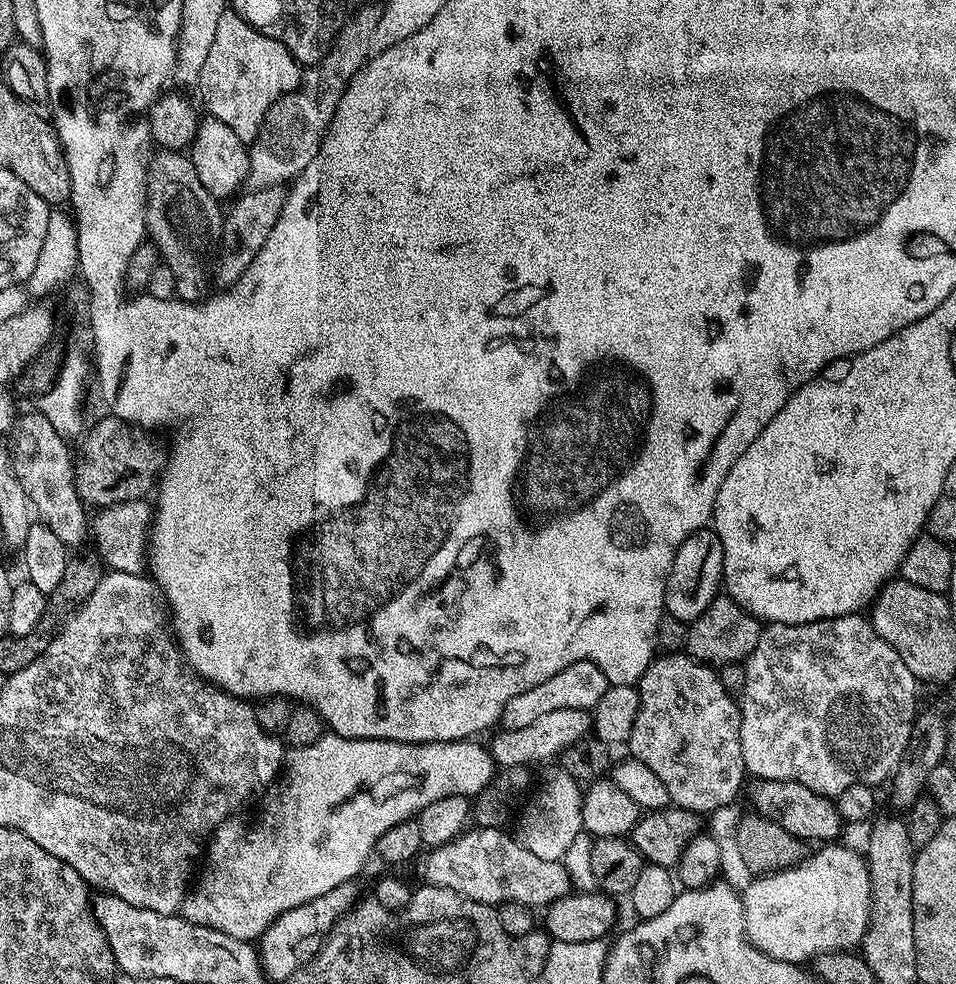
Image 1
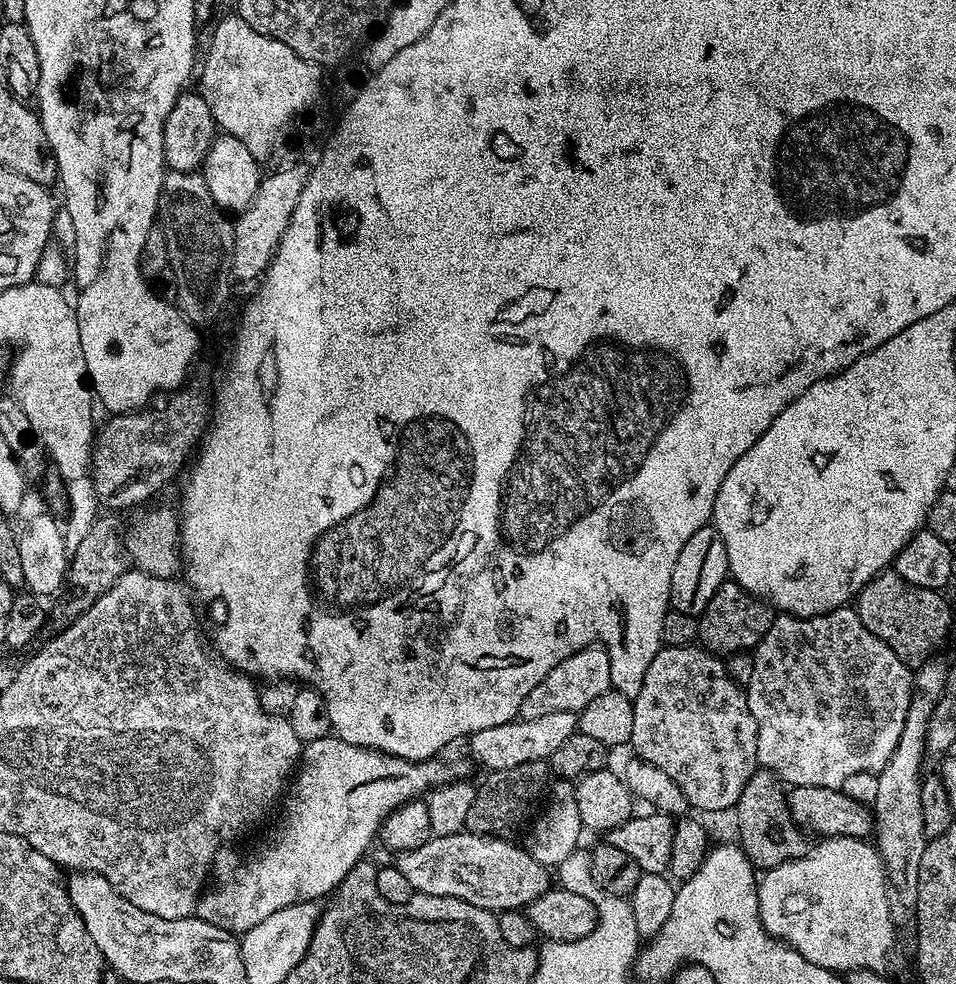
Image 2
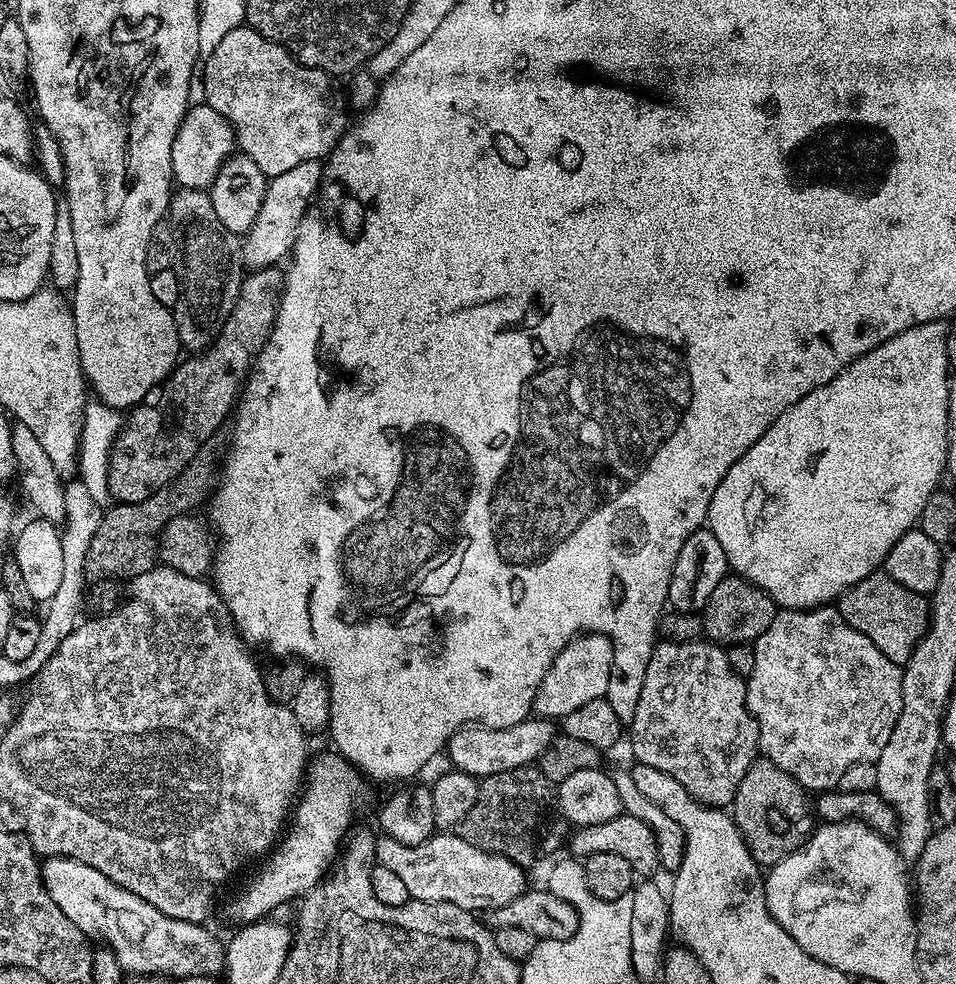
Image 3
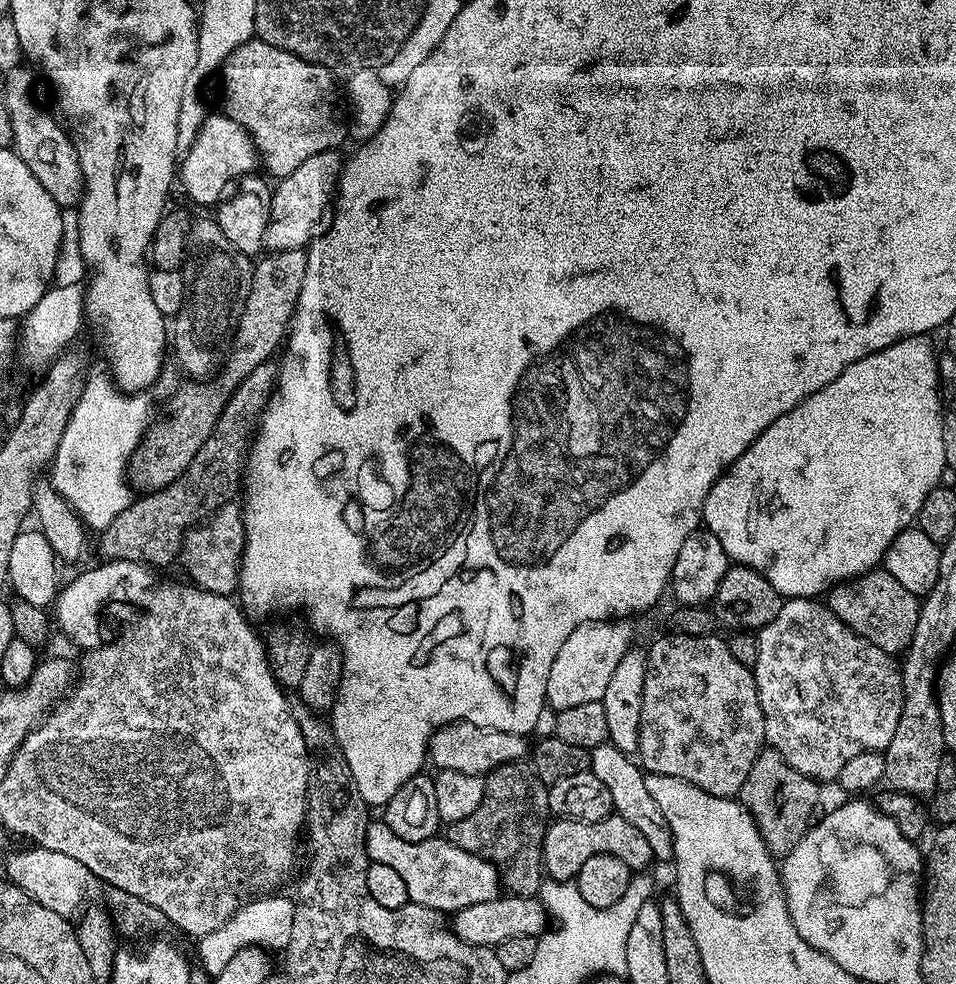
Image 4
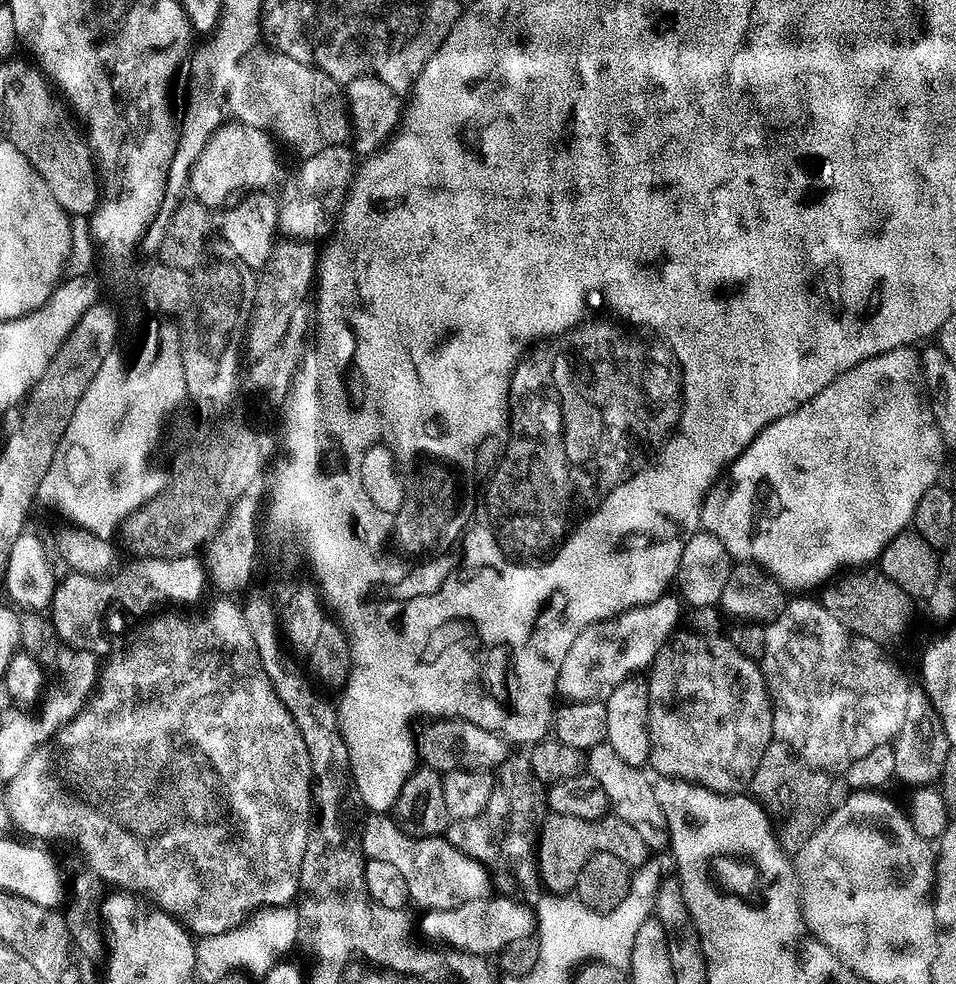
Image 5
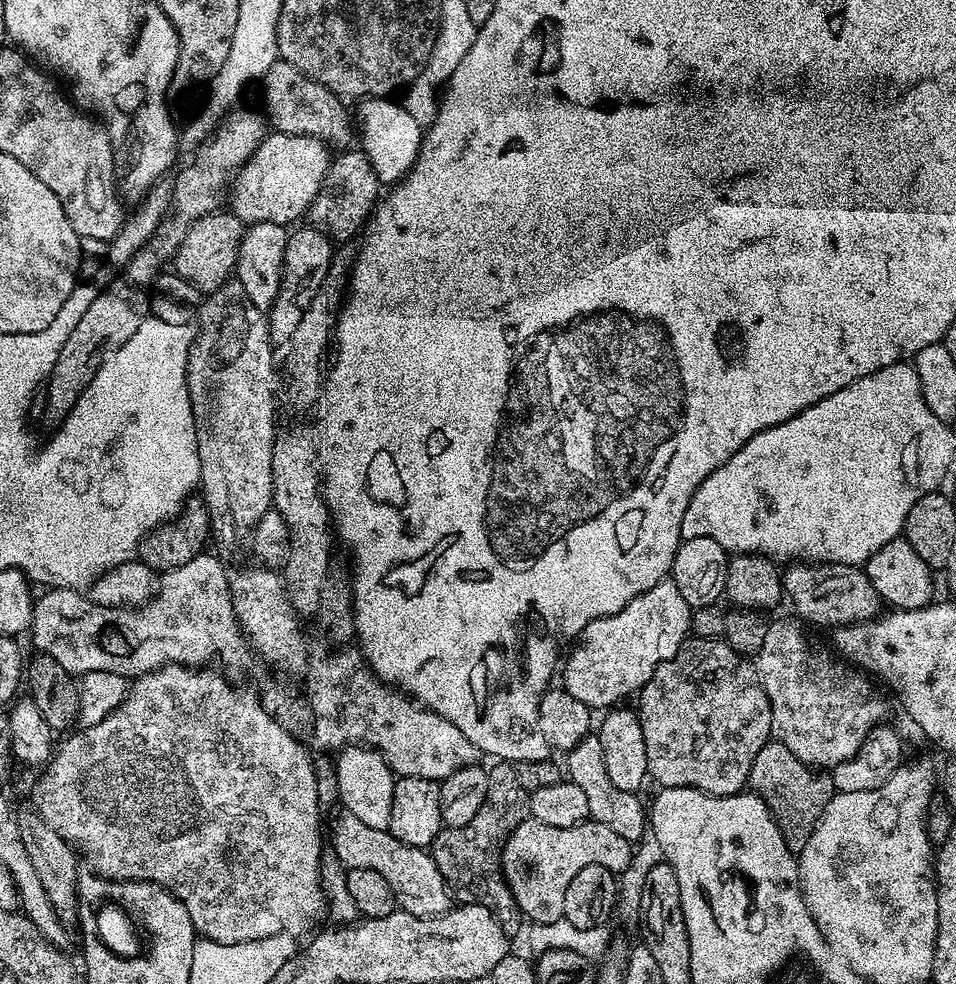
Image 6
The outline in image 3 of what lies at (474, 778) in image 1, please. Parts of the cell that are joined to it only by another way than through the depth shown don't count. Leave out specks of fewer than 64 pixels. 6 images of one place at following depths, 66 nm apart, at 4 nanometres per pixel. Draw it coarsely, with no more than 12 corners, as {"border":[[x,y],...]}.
{"border":[[343,756],[307,765],[292,832],[237,894],[259,922],[303,898],[353,827],[362,776]]}

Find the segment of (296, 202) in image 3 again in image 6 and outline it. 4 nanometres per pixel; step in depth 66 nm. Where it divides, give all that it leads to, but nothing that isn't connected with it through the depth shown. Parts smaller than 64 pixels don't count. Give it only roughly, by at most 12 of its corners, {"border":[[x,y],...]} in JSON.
{"border":[[360,150],[329,163],[306,213],[340,242],[363,229],[382,192]]}

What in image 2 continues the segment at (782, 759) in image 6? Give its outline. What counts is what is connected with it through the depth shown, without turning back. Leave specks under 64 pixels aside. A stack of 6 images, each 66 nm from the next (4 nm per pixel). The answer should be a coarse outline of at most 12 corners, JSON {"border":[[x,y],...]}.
{"border":[[767,770],[734,809],[741,850],[757,870],[806,855],[809,841]]}

